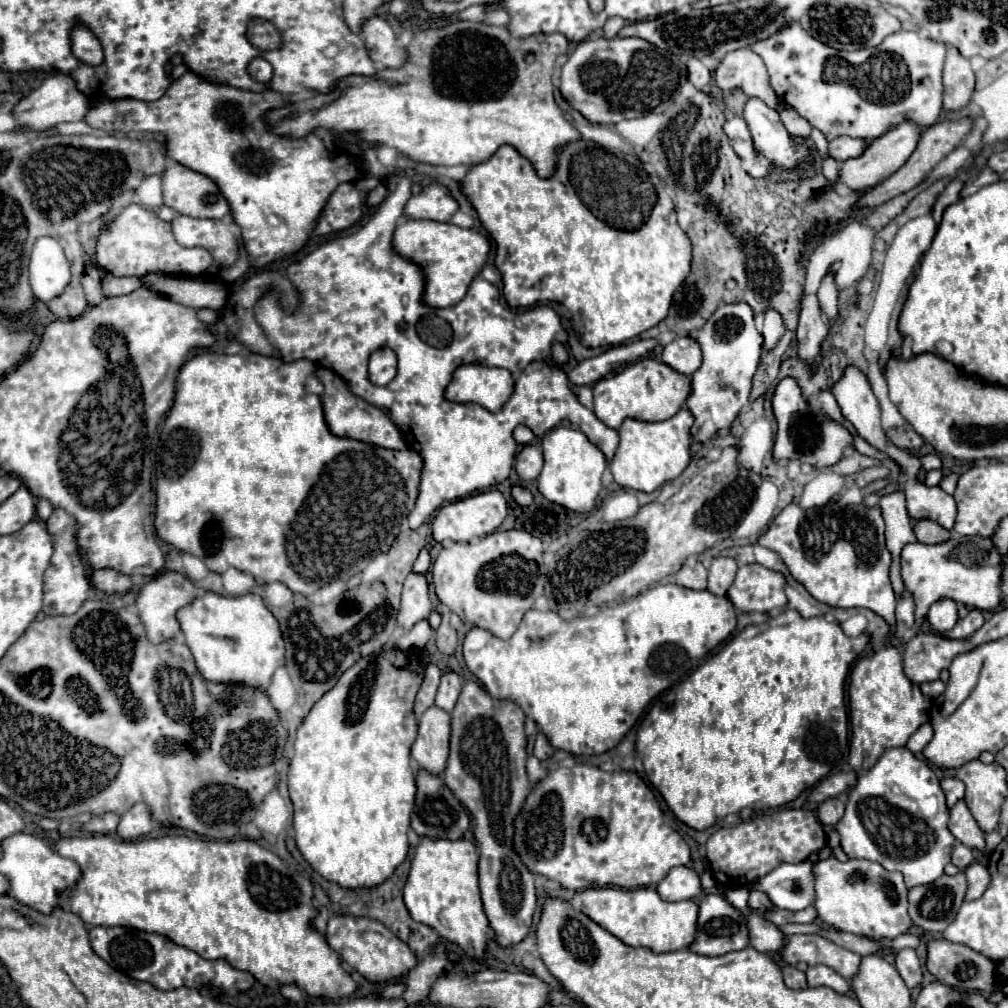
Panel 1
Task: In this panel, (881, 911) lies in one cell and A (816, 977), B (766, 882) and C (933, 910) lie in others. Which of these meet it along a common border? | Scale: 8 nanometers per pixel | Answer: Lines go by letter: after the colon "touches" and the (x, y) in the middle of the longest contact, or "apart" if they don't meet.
A: apart
B: touches (813, 883)
C: touches (907, 908)

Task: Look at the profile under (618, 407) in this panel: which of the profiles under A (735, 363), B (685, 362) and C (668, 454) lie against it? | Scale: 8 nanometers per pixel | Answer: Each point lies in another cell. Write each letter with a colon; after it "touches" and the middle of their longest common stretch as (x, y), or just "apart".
A: touches (689, 392)
B: touches (674, 369)
C: touches (650, 421)

